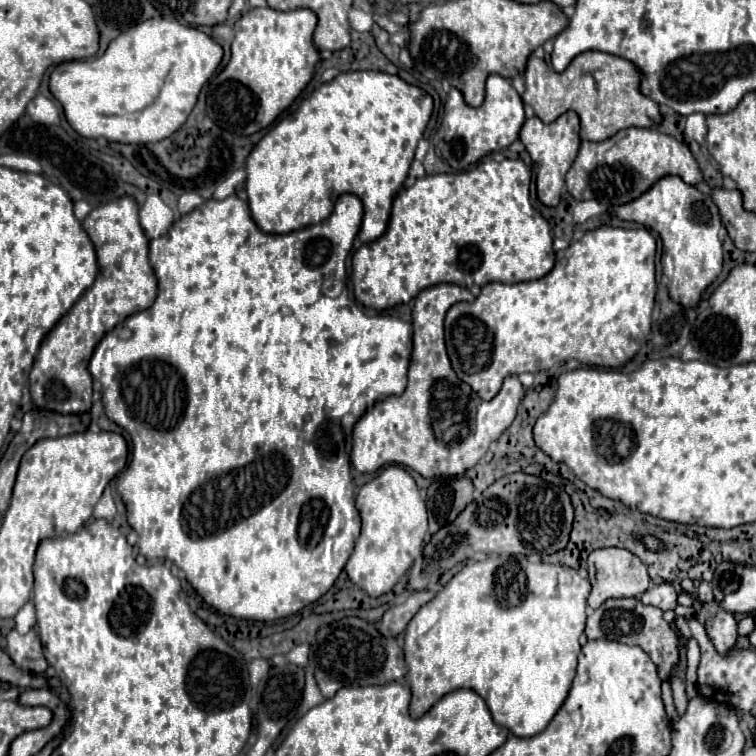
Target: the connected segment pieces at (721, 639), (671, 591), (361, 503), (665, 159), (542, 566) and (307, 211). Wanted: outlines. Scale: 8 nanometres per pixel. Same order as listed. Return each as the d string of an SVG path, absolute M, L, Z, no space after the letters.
M716 601L704 603L696 613L696 619L704 625L710 641L718 649L718 653L728 653L738 639L738 623L732 613L724 611Z
M670 583L654 585L654 587L650 587L650 589L642 595L642 601L644 601L646 605L660 607L662 611L676 609L676 605L678 605L676 599L678 599L678 593L676 593L676 589L674 589Z
M390 465L358 491L356 509L362 517L362 533L344 569L354 585L370 597L380 597L392 591L398 579L412 567L416 553L422 553L428 531L426 505L410 473L398 465Z
M628 127L598 143L582 141L578 157L566 175L566 187L576 201L594 199L610 209L638 199L666 175L678 175L688 185L704 183L702 171L684 143L678 143L672 135L656 129Z
M486 557L482 561L474 561L464 565L446 585L444 589L422 609L412 617L408 623L404 635L404 658L407 665L406 681L408 682L412 694L409 712L411 717L418 719L422 717L440 697L444 697L450 691L456 689L472 689L476 691L488 705L492 719L496 725L508 729L516 737L532 737L534 733L540 733L546 729L550 723L550 717L560 709L562 701L566 699L566 693L570 691L570 683L576 673L576 657L578 657L581 645L580 635L584 633L584 623L586 623L586 599L590 595L590 581L582 579L574 569L562 567L562 565L548 565L548 563L522 563L516 557Z
M348 71L348 73L340 73L330 83L320 85L308 99L304 99L300 103L300 107L292 113L292 117L284 117L282 121L278 121L256 143L256 147L250 151L250 155L246 159L246 195L248 195L250 213L252 213L254 223L264 233L290 233L290 231L296 231L296 229L302 229L302 227L308 227L308 225L316 225L316 223L326 219L326 193L352 193L352 195L360 197L364 207L364 215L358 233L360 241L362 243L376 241L386 231L392 199L402 191L402 183L404 183L404 179L408 175L408 169L410 169L410 163L414 159L416 145L422 139L422 133L426 129L426 123L428 123L430 115L432 115L432 97L428 93L424 93L420 87L408 85L406 81L402 81L396 75L388 75L388 73L380 73L380 71Z

